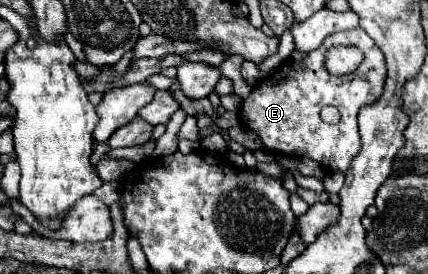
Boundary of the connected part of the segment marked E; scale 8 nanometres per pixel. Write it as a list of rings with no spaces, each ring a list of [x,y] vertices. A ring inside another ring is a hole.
[[[363,28],[337,32],[327,36],[327,40],[323,40],[317,50],[309,52],[303,62],[287,60],[277,72],[257,84],[251,90],[249,98],[243,102],[239,116],[241,122],[261,138],[265,148],[293,158],[311,158],[329,170],[345,172],[349,162],[361,148],[361,138],[357,132],[357,112],[359,108],[373,104],[381,96],[385,88],[385,76],[387,68],[383,52],[375,46],[375,42]],[[341,44],[361,48],[365,60],[353,74],[331,76],[323,64],[325,52],[331,46]],[[323,106],[335,106],[341,112],[341,122],[335,126],[321,122],[319,110]]]

